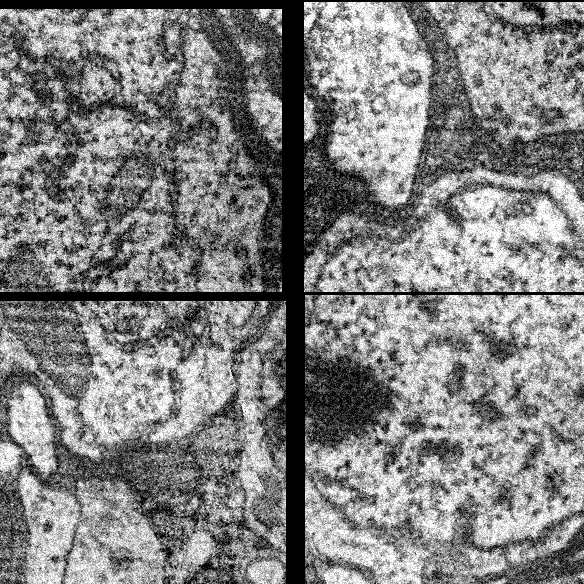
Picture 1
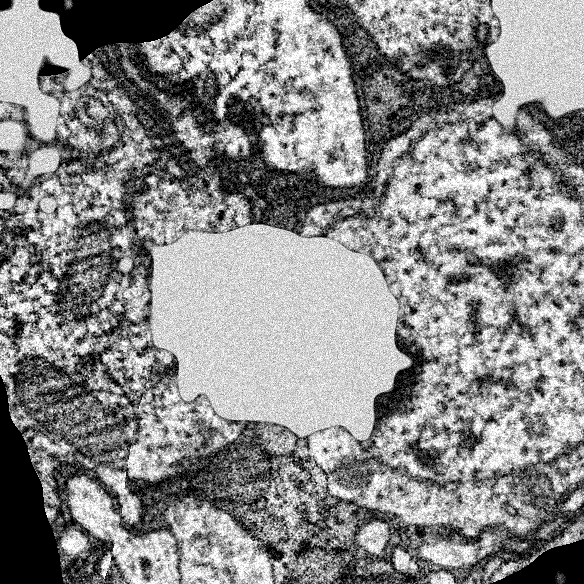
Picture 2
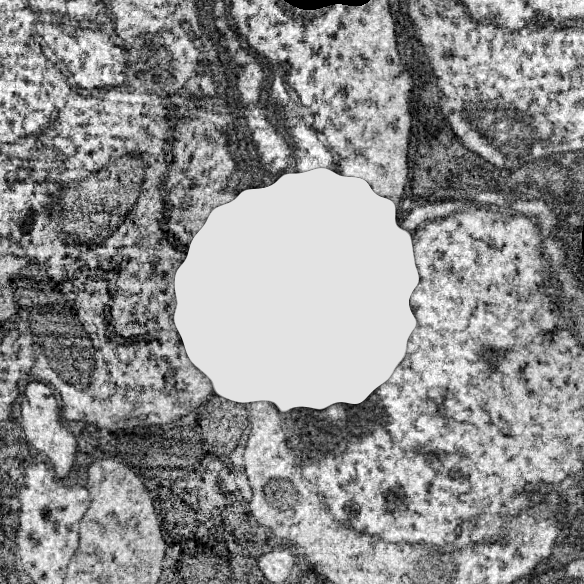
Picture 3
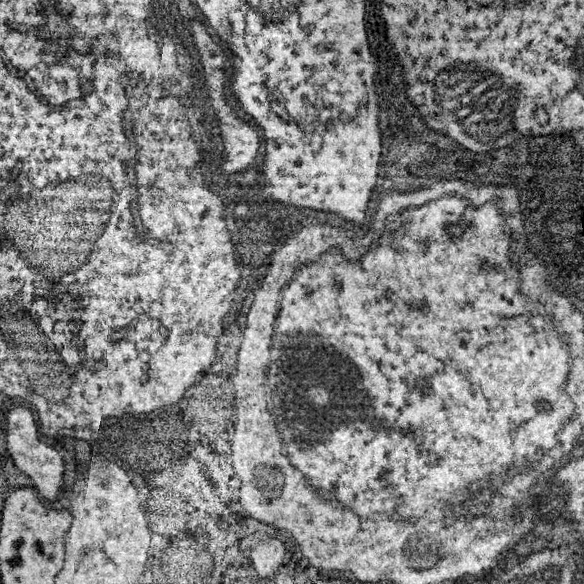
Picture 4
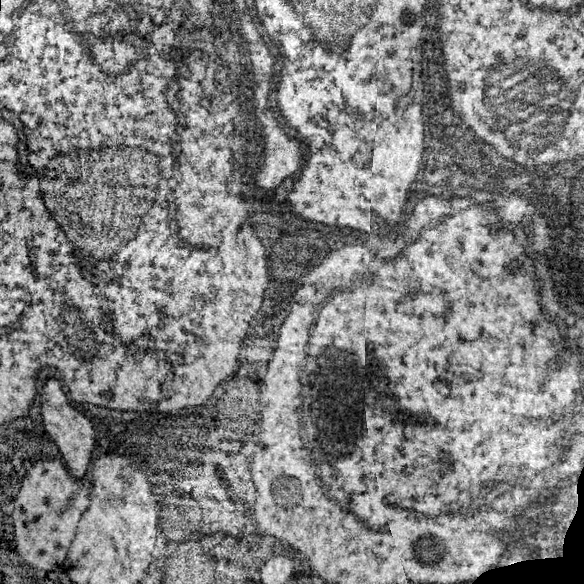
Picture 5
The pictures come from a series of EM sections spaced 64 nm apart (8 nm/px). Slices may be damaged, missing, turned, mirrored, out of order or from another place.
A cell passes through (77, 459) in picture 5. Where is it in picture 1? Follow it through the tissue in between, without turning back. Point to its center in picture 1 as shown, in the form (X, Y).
(29, 426)

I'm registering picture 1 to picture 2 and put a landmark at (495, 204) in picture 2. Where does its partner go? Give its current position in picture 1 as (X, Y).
(513, 283)

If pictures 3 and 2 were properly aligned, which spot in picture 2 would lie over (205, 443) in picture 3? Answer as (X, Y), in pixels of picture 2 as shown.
(268, 451)

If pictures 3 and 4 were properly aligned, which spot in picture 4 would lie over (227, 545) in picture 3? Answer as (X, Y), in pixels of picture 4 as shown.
(214, 532)

